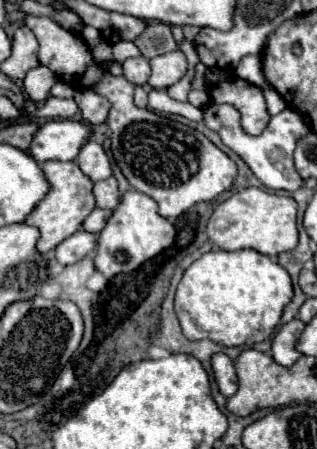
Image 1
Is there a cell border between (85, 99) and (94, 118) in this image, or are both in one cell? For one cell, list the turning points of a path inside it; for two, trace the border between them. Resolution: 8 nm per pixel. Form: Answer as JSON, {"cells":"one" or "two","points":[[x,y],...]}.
{"cells":"one","points":[[86,110]]}

